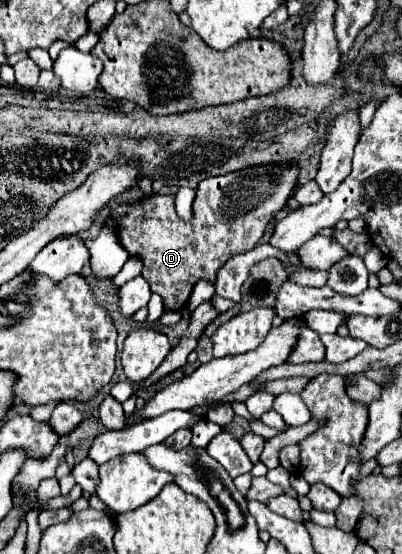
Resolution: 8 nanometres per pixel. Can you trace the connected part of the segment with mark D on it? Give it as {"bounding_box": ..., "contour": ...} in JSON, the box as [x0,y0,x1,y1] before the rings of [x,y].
{"bounding_box":[104,166,298,312],"contour":[[[258,166],[242,172],[230,172],[202,180],[196,188],[192,204],[192,218],[186,222],[174,210],[172,194],[150,194],[142,202],[118,204],[104,224],[116,224],[120,246],[132,256],[142,260],[142,276],[152,292],[160,294],[166,312],[178,312],[186,306],[188,296],[198,280],[214,284],[216,272],[236,254],[252,250],[266,224],[284,206],[296,186],[298,168],[294,166]]]}

